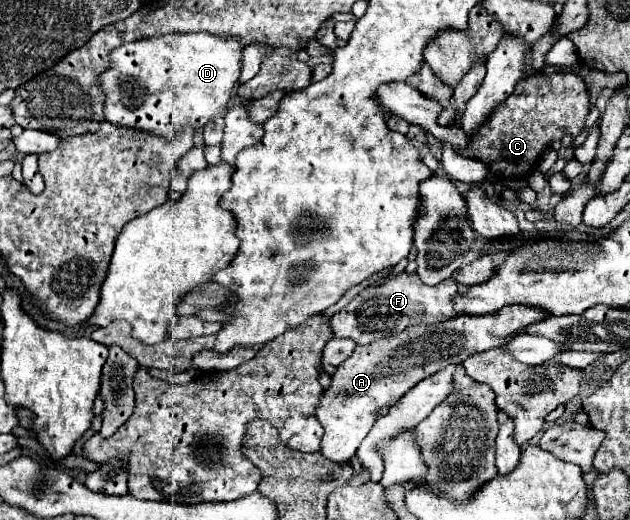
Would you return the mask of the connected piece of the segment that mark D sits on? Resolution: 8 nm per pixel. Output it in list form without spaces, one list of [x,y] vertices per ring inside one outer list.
[[[167,33],[161,37],[147,37],[123,43],[109,53],[111,67],[99,75],[99,85],[105,95],[103,113],[111,123],[123,127],[141,127],[153,131],[155,135],[177,137],[183,125],[193,125],[195,129],[205,127],[215,115],[225,115],[231,91],[241,75],[241,59],[245,45],[237,37],[221,37],[213,33]]]

